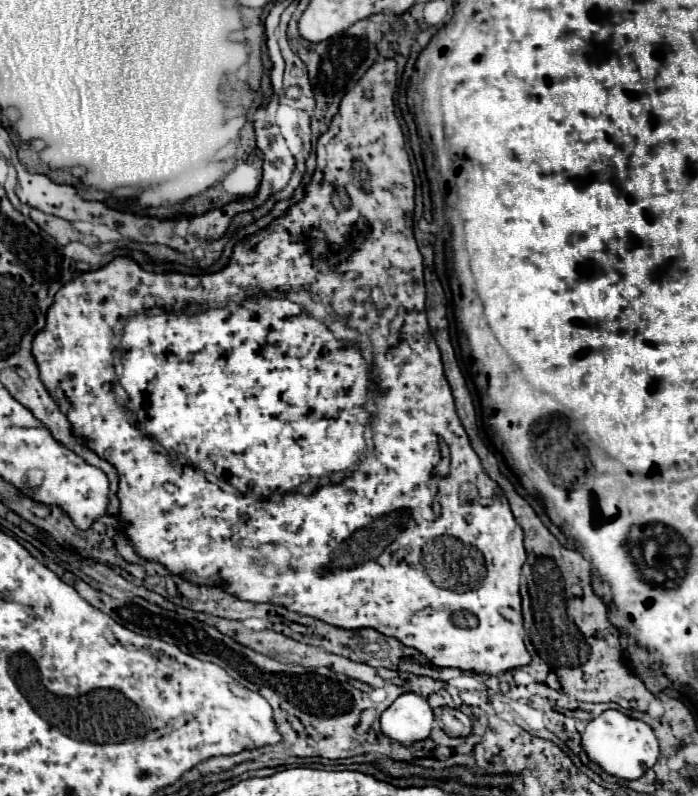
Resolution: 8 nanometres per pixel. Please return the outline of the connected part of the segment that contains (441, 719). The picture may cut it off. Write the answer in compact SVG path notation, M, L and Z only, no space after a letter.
M436 708L434 710L436 724L448 734L448 736L468 736L472 732L472 722L466 714L462 714L456 708Z

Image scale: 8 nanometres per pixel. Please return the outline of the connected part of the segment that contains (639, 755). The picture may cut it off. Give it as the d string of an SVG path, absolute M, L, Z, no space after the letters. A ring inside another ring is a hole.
M606 710L598 718L588 722L586 730L582 732L582 748L588 758L598 764L606 774L622 780L640 778L658 760L658 740L652 728L642 720L628 718L618 710Z

